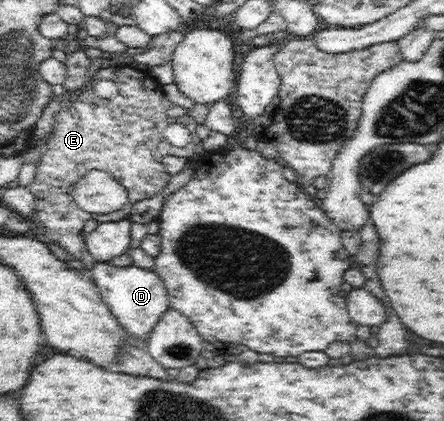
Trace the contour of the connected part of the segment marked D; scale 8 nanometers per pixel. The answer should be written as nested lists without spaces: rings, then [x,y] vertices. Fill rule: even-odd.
[[[94,262],[95,265],[88,271],[92,280],[95,281],[97,292],[108,305],[108,310],[114,314],[121,327],[138,345],[147,345],[148,335],[154,329],[162,315],[169,309],[169,297],[164,282],[154,271],[138,268],[134,265],[127,267],[116,267],[110,262]]]

